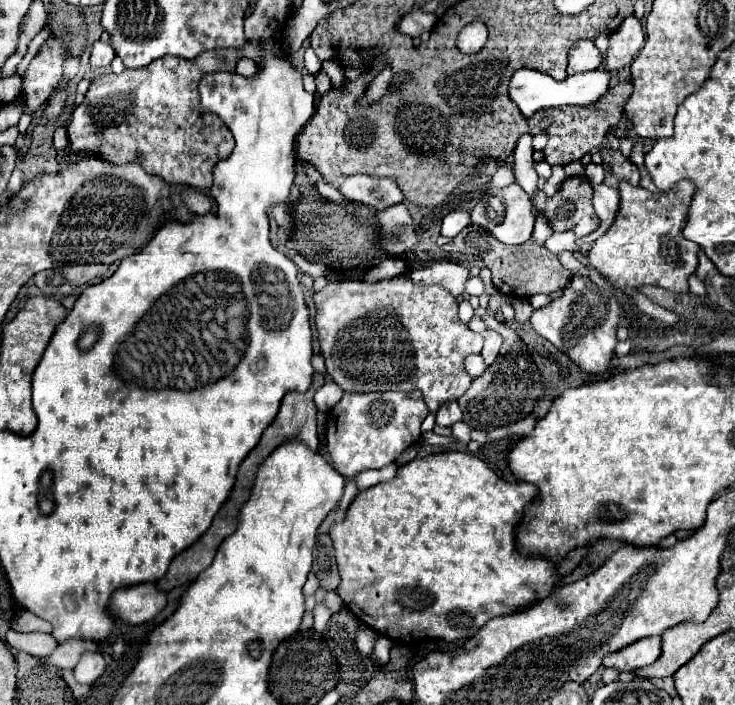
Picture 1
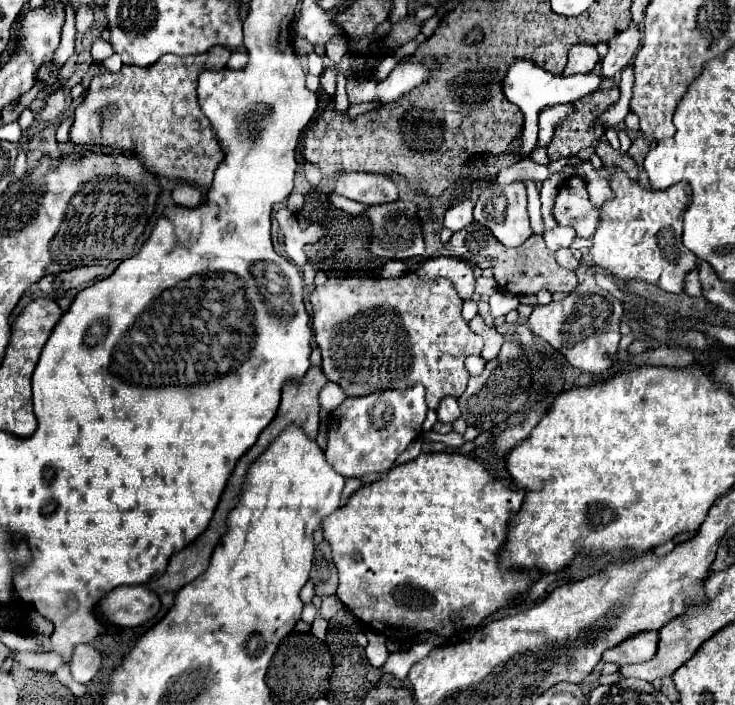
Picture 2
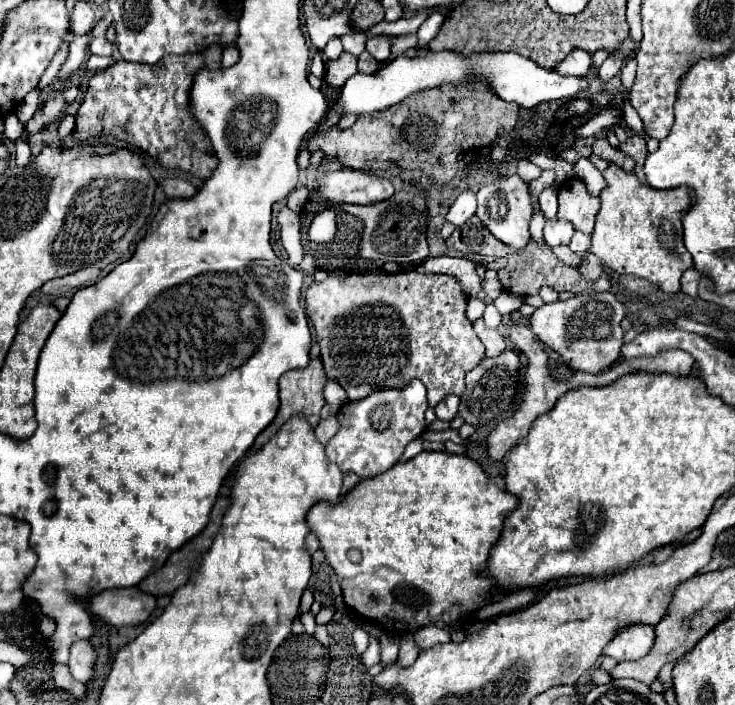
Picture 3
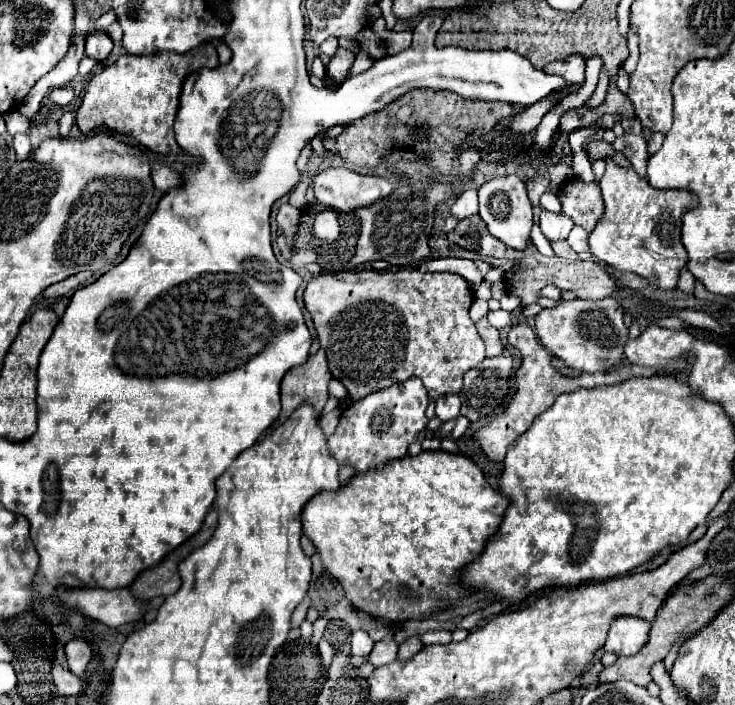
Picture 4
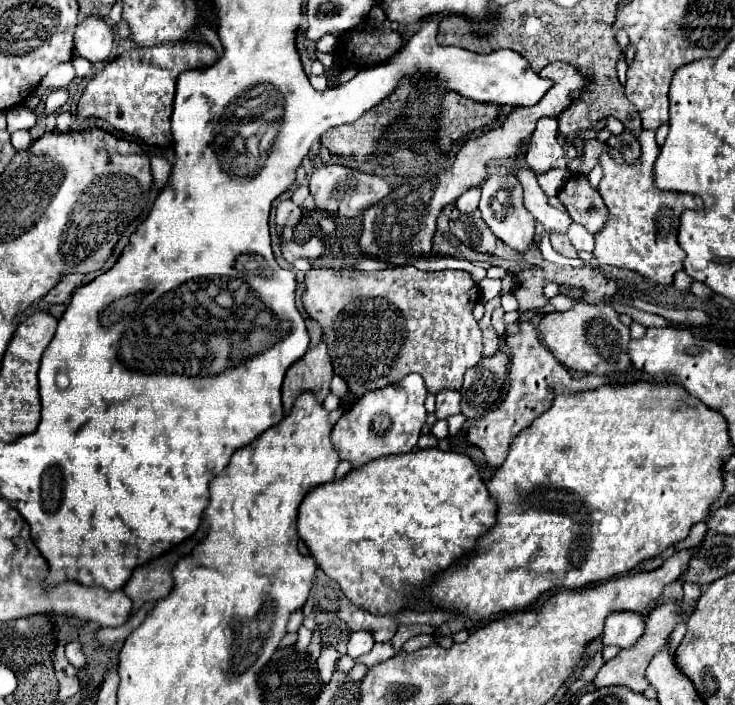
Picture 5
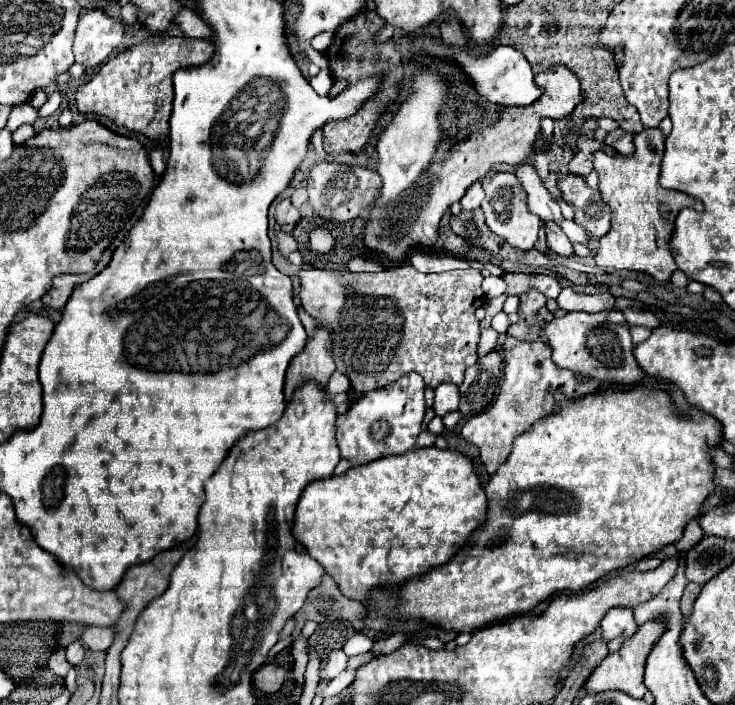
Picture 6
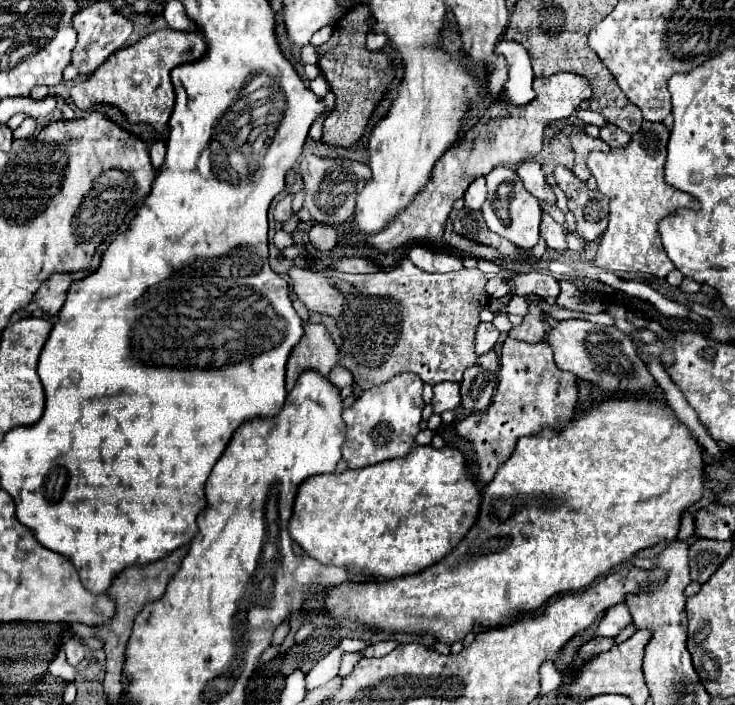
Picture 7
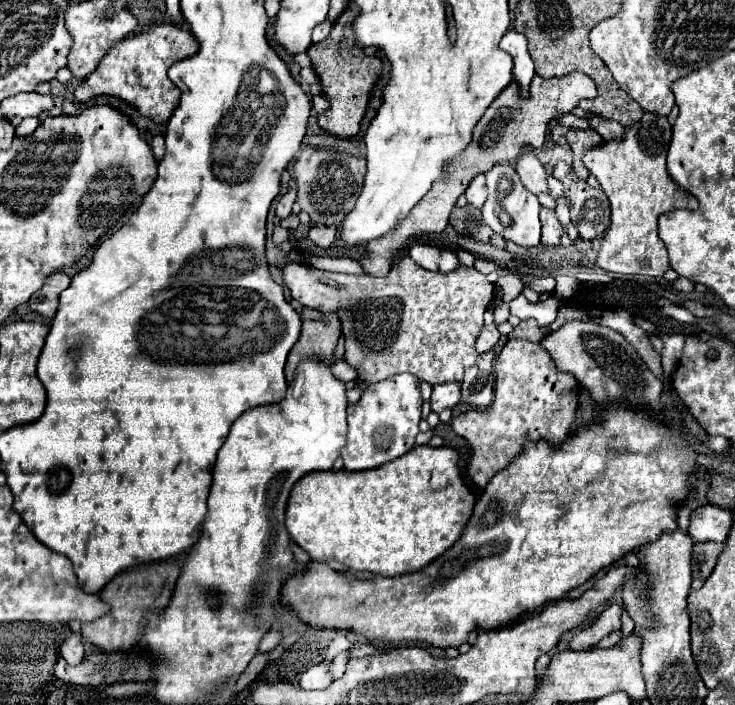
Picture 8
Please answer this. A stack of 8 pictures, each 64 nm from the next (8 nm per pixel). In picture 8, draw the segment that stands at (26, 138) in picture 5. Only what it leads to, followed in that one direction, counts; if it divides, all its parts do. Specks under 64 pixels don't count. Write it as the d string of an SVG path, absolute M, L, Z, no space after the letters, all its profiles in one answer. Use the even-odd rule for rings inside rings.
M36 116L24 118L24 120L20 122L20 126L16 128L16 136L30 136L30 134L38 128L38 124L40 124L40 120L38 120Z

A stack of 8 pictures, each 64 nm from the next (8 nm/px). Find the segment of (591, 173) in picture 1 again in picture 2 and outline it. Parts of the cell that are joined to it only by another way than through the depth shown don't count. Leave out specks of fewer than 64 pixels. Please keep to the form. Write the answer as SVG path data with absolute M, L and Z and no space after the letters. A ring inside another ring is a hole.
M603 167L598 174L610 182L614 196L600 210L600 224L590 248L594 262L622 280L638 278L666 292L680 294L686 272L698 266L696 256L682 244L682 214L690 204L688 184L680 182L668 190L646 190L616 168Z

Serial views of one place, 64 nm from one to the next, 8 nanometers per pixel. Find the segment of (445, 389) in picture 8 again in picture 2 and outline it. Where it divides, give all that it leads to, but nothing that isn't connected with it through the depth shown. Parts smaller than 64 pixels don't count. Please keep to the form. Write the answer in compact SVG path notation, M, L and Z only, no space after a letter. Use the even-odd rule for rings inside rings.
M446 396L446 398L440 402L436 414L438 414L438 420L440 420L440 422L454 422L454 420L460 416L458 400L456 400L454 396Z

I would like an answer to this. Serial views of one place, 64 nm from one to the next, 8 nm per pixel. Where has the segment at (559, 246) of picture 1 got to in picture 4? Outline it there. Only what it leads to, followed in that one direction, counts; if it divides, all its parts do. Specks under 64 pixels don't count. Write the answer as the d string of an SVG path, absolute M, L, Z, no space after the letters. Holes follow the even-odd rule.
M538 206L540 214L538 214L538 224L544 232L544 236L548 236L550 242L554 240L560 240L560 238L568 238L574 222L570 220L570 216L564 216L562 212L556 214L556 212L550 212L546 210L544 206Z

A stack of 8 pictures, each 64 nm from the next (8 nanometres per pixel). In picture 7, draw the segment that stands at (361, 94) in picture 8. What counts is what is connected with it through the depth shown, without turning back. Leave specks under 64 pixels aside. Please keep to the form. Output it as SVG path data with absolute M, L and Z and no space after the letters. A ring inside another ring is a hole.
M354 4L338 22L332 38L316 46L318 54L318 68L326 82L330 84L330 90L336 94L336 108L332 114L324 120L324 136L322 140L326 144L334 146L354 146L360 136L364 134L366 122L374 110L374 106L380 102L386 86L392 80L392 64L390 58L384 52L368 52L366 50L366 18L368 8L364 4Z

